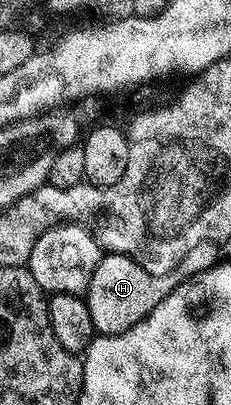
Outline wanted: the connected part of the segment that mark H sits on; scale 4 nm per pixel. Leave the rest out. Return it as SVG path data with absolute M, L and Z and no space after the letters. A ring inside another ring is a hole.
M113 252L104 254L95 272L91 275L85 300L92 325L98 334L118 335L137 324L172 293L175 288L191 279L195 273L190 262L177 263L175 269L167 273L153 275L133 258Z

